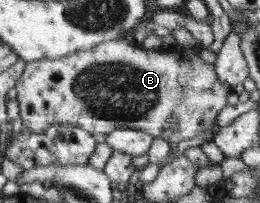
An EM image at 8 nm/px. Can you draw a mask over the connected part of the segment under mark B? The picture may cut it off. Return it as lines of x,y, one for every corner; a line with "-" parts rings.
128,39
108,40
90,50
56,60
29,62
17,82
17,98
22,124
33,132
45,132
52,124
82,124
81,128
92,133
98,140
116,130
135,129
145,131
166,143
176,143
181,147
199,142
203,134
214,127
220,111
228,106
228,96
233,87
220,80
216,64
208,64
194,48
184,48
175,44
171,48
158,51
145,50

